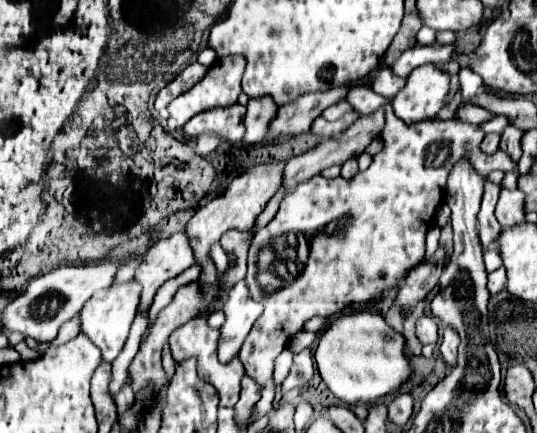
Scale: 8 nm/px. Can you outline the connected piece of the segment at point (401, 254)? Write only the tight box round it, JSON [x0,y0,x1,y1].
[239,86,515,386]

